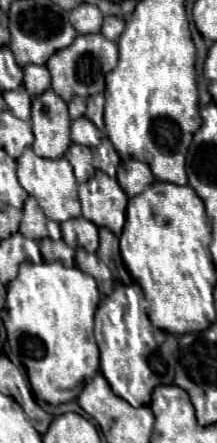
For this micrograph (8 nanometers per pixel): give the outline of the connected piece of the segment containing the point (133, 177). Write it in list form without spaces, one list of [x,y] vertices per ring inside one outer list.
[[[127,159],[117,169],[117,181],[123,187],[123,191],[129,197],[133,197],[133,195],[139,195],[145,187],[149,187],[155,181],[155,177],[147,163],[137,159]]]

